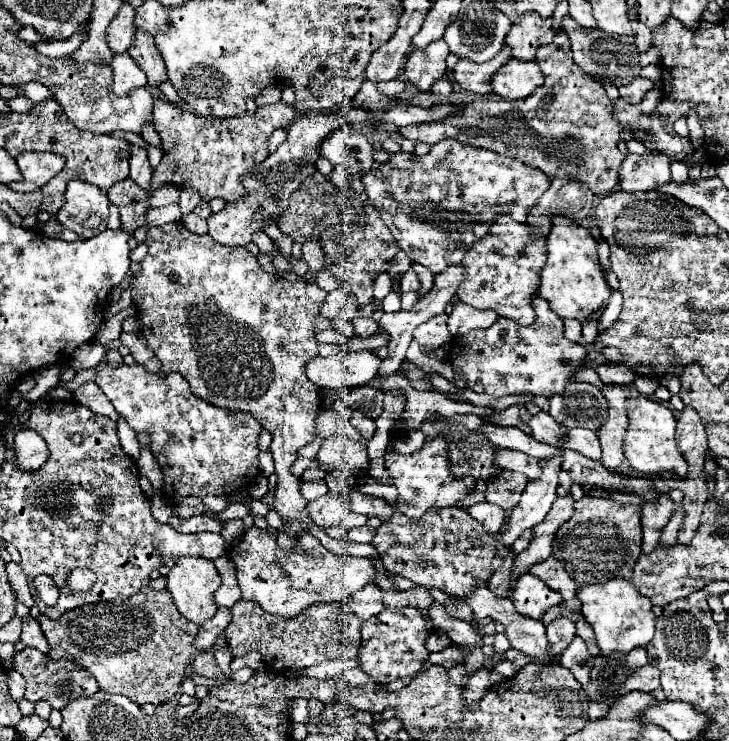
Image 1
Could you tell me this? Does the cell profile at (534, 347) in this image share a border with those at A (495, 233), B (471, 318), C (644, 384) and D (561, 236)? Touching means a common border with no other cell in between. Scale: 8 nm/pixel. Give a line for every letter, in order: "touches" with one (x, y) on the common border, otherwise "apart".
A: touches (519, 323)
B: touches (477, 328)
C: apart
D: touches (550, 306)

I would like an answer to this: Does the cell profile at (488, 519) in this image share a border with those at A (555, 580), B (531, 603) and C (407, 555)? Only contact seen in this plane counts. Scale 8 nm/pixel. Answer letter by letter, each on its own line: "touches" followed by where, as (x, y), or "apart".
A: apart
B: apart
C: touches (479, 523)

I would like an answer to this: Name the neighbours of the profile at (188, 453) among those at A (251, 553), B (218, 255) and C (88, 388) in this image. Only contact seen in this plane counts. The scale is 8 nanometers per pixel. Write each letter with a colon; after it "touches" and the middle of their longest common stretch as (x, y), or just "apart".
A: apart
B: touches (209, 401)
C: touches (107, 398)

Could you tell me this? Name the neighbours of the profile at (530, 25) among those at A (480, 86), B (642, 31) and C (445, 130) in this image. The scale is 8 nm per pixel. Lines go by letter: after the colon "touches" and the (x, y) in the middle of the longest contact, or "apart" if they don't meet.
A: touches (510, 48)
B: apart
C: touches (543, 45)

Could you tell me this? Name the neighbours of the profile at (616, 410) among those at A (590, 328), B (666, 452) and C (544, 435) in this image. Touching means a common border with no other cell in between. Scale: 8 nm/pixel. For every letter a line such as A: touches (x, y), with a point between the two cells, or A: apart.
A: apart
B: touches (626, 428)
C: touches (599, 445)

